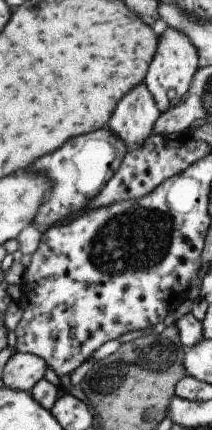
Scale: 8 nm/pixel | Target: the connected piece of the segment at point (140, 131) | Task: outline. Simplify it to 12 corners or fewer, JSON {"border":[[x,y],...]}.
{"border":[[142,83],[120,98],[106,126],[127,149],[152,135],[160,112]]}

